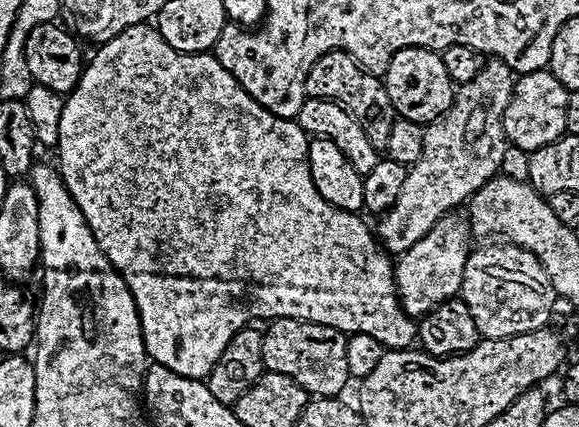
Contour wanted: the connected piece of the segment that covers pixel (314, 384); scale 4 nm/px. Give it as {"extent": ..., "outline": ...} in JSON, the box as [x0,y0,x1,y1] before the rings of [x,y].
{"extent":[262,321,351,396],"outline":[[[294,321],[283,327],[286,328],[279,335],[265,336],[266,348],[262,358],[265,370],[292,377],[311,396],[341,396],[346,383],[351,382],[346,352],[347,336],[337,331],[335,327],[305,321]]]}

